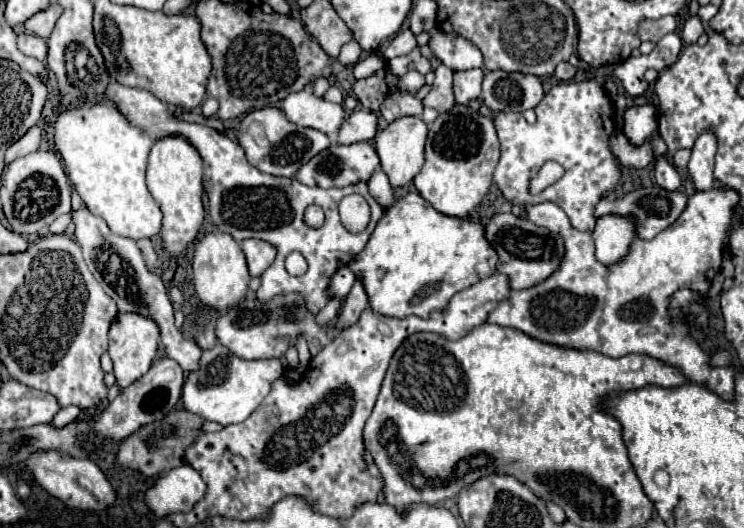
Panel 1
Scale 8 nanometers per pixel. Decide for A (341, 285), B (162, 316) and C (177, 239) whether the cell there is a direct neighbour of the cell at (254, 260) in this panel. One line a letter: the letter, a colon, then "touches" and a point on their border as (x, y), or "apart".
A: apart
B: apart
C: apart

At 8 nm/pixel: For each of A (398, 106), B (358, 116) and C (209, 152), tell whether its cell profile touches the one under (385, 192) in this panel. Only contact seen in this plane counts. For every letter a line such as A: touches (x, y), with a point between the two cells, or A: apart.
A: apart
B: apart
C: touches (374, 198)

